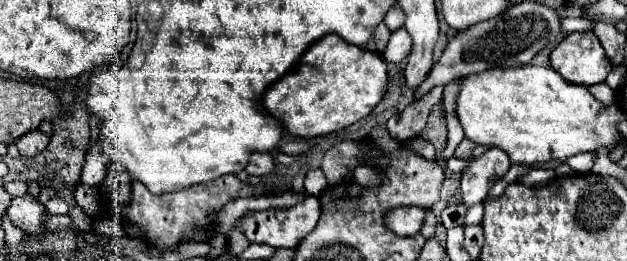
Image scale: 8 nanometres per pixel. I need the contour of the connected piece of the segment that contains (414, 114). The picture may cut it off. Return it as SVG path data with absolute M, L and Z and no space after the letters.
M436 86L436 90L430 90L422 100L408 104L400 114L394 114L388 120L390 136L398 142L418 138L420 132L424 130L424 124L426 124L426 118L430 114L432 106L442 100L442 92L444 92L444 88Z

